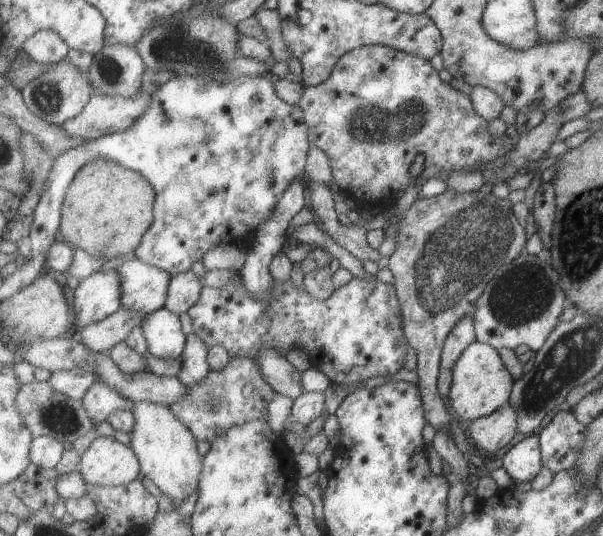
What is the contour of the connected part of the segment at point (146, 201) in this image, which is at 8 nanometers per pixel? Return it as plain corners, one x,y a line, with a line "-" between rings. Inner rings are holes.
97,159
79,171
67,191
62,209
60,238
106,261
125,255
133,259
154,221
156,192
141,174
117,161

